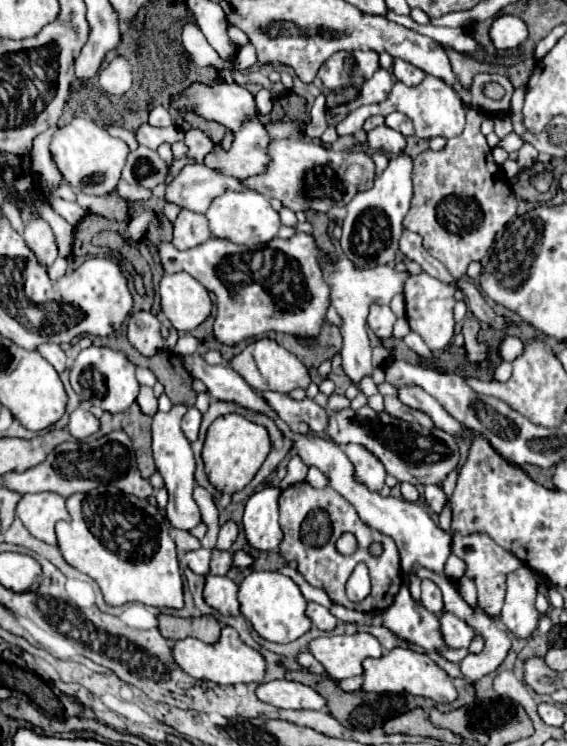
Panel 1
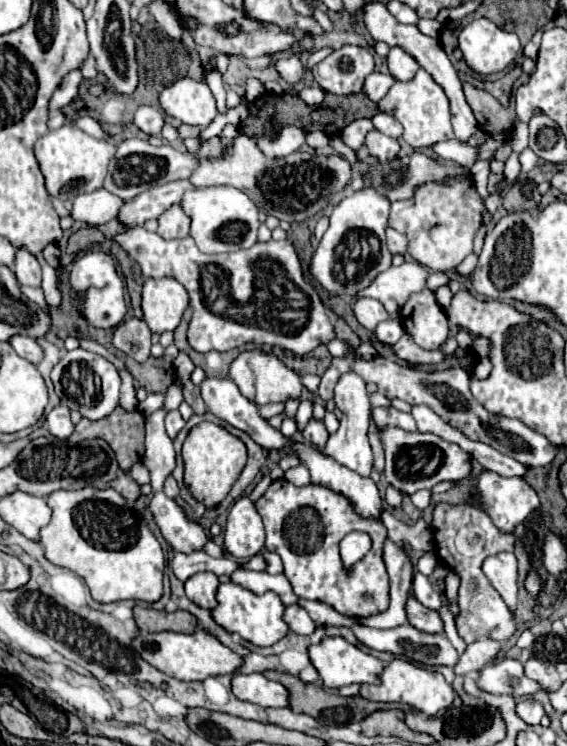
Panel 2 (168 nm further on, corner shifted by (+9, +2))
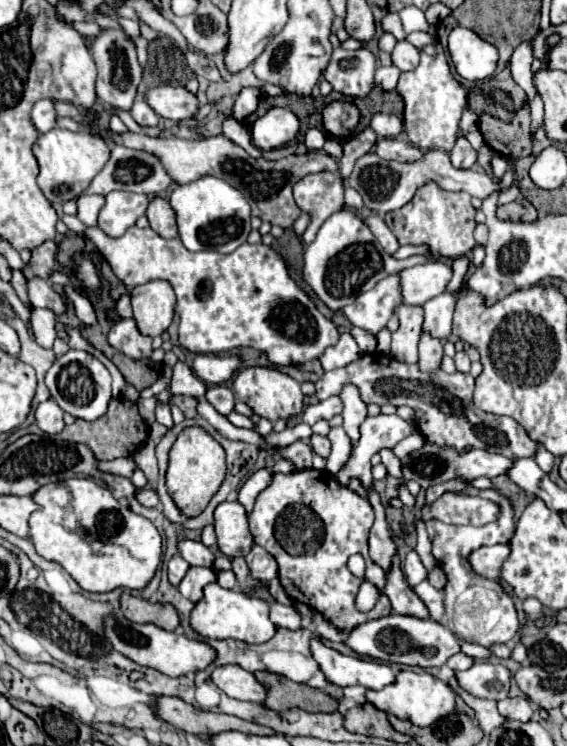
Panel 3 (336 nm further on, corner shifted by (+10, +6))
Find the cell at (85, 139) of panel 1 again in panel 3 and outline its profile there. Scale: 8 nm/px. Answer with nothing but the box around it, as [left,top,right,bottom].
[34,128,110,204]

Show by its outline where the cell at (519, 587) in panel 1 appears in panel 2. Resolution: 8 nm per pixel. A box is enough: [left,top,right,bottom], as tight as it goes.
[483,552,517,610]

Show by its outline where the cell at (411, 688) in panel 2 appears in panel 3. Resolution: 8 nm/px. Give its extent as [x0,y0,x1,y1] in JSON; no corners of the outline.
[366,670,454,726]

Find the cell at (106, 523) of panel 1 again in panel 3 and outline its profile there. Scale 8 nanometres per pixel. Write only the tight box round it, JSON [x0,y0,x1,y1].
[30,478,162,592]

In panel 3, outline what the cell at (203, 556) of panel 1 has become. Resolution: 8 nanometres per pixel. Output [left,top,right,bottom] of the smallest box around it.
[168,554,190,586]

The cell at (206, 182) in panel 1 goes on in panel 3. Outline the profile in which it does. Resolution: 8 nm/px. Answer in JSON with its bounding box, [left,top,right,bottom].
[98,192,150,236]

